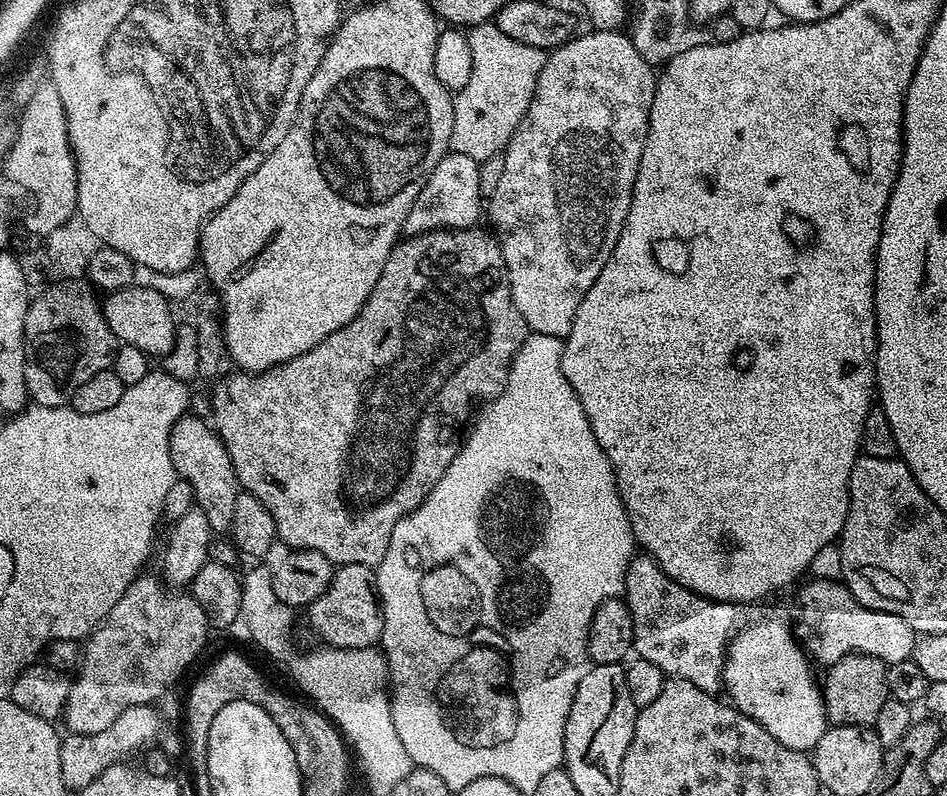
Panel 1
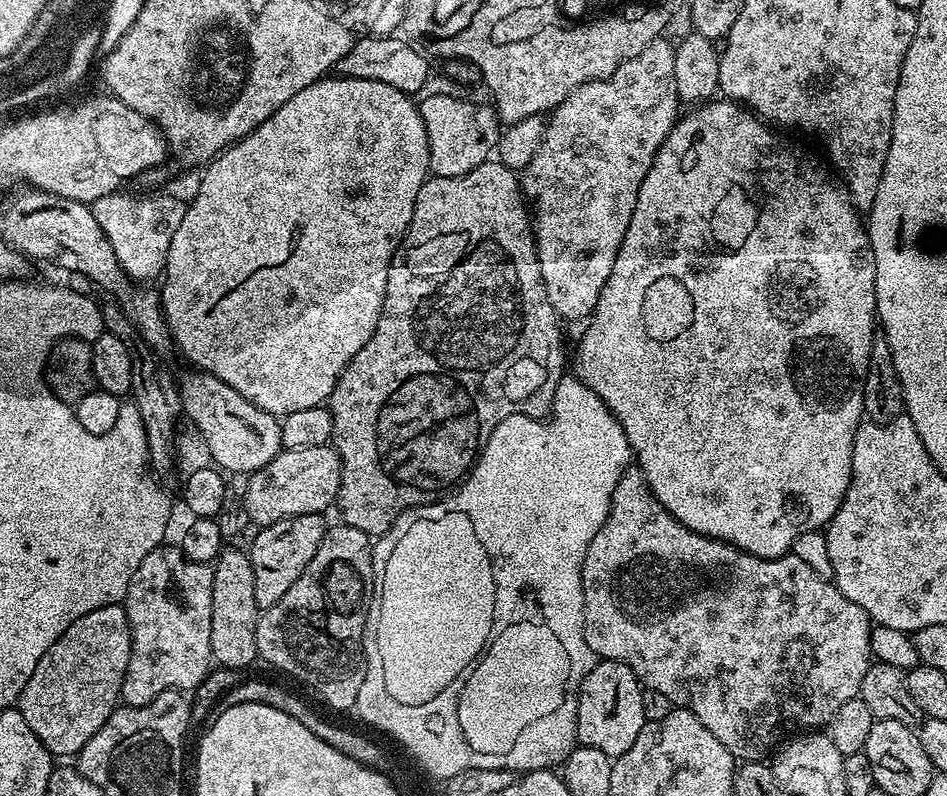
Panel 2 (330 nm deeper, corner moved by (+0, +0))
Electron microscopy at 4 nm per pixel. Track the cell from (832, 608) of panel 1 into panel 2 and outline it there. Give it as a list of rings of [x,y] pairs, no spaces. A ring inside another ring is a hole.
[[[636,466],[629,467],[621,478],[612,495],[612,509],[608,512],[608,518],[592,540],[584,559],[584,637],[590,650],[597,657],[617,660],[630,666],[644,688],[659,690],[672,700],[673,705],[689,708],[700,719],[702,726],[706,726],[706,730],[710,730],[710,734],[714,734],[714,738],[718,738],[718,742],[722,742],[722,746],[726,746],[730,754],[737,758],[744,758],[747,754],[748,736],[768,736],[780,727],[816,730],[819,724],[820,727],[827,725],[838,706],[853,699],[860,691],[862,678],[866,678],[866,670],[874,660],[872,629],[867,614],[858,605],[842,595],[832,580],[823,580],[814,574],[814,570],[810,570],[810,566],[806,566],[806,562],[798,557],[785,554],[777,560],[761,560],[721,540],[691,532],[658,502],[644,481],[644,473]]]

